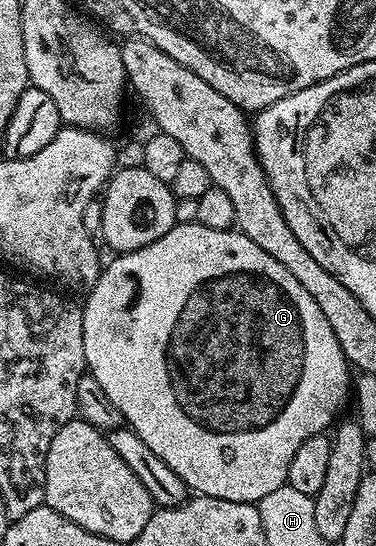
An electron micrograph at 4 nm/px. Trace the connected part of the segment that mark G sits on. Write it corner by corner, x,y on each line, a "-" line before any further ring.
198,222
179,223
159,237
159,241
151,241
151,245
143,245
143,249
118,254
110,263
108,260
102,266
99,281
95,281
83,299
83,345
88,374
95,377
102,395
119,409
129,430
137,434
139,441
147,441
155,457
179,473
190,492
223,501
257,503
267,497
267,493
275,493
275,489
286,486
287,469
291,457
295,457
295,449
299,449
307,437
328,432
338,418
336,415
344,409
345,398
351,395
351,368
345,362
343,349
339,349
339,341
335,341
331,324
323,317
323,309
315,305
311,293
307,293
271,253
263,253
251,237
236,229
220,231
207,229

